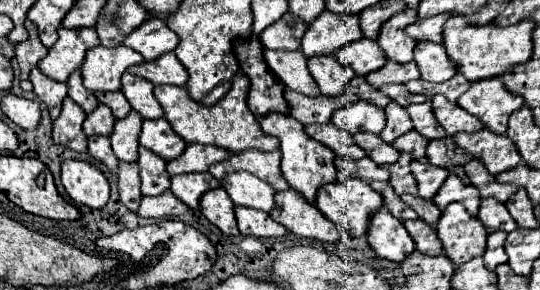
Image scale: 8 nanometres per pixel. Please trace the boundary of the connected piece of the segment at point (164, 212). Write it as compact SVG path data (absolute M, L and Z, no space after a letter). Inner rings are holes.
M166 190L162 196L156 198L142 198L138 214L142 218L178 218L188 212L188 206L182 204L170 190Z

